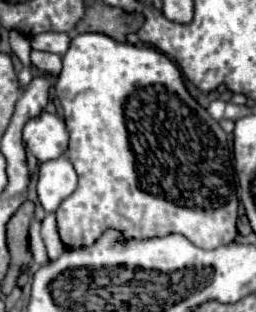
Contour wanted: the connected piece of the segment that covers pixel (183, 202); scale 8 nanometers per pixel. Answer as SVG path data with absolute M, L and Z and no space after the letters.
M81 33L75 35L71 41L69 51L63 55L63 69L59 73L59 79L55 83L55 95L63 107L65 115L65 125L69 133L69 159L79 175L79 187L77 191L65 199L59 209L57 209L57 229L61 235L61 241L65 247L89 247L93 241L109 227L121 229L125 237L157 237L157 235L167 235L167 233L181 233L185 235L193 245L201 249L217 249L225 243L231 243L237 239L237 193L235 193L235 173L231 165L231 151L229 151L229 141L227 133L219 127L217 121L211 119L211 115L187 93L183 85L181 71L177 65L167 59L161 51L145 45L131 45L131 43L119 43L107 35L101 33Z

